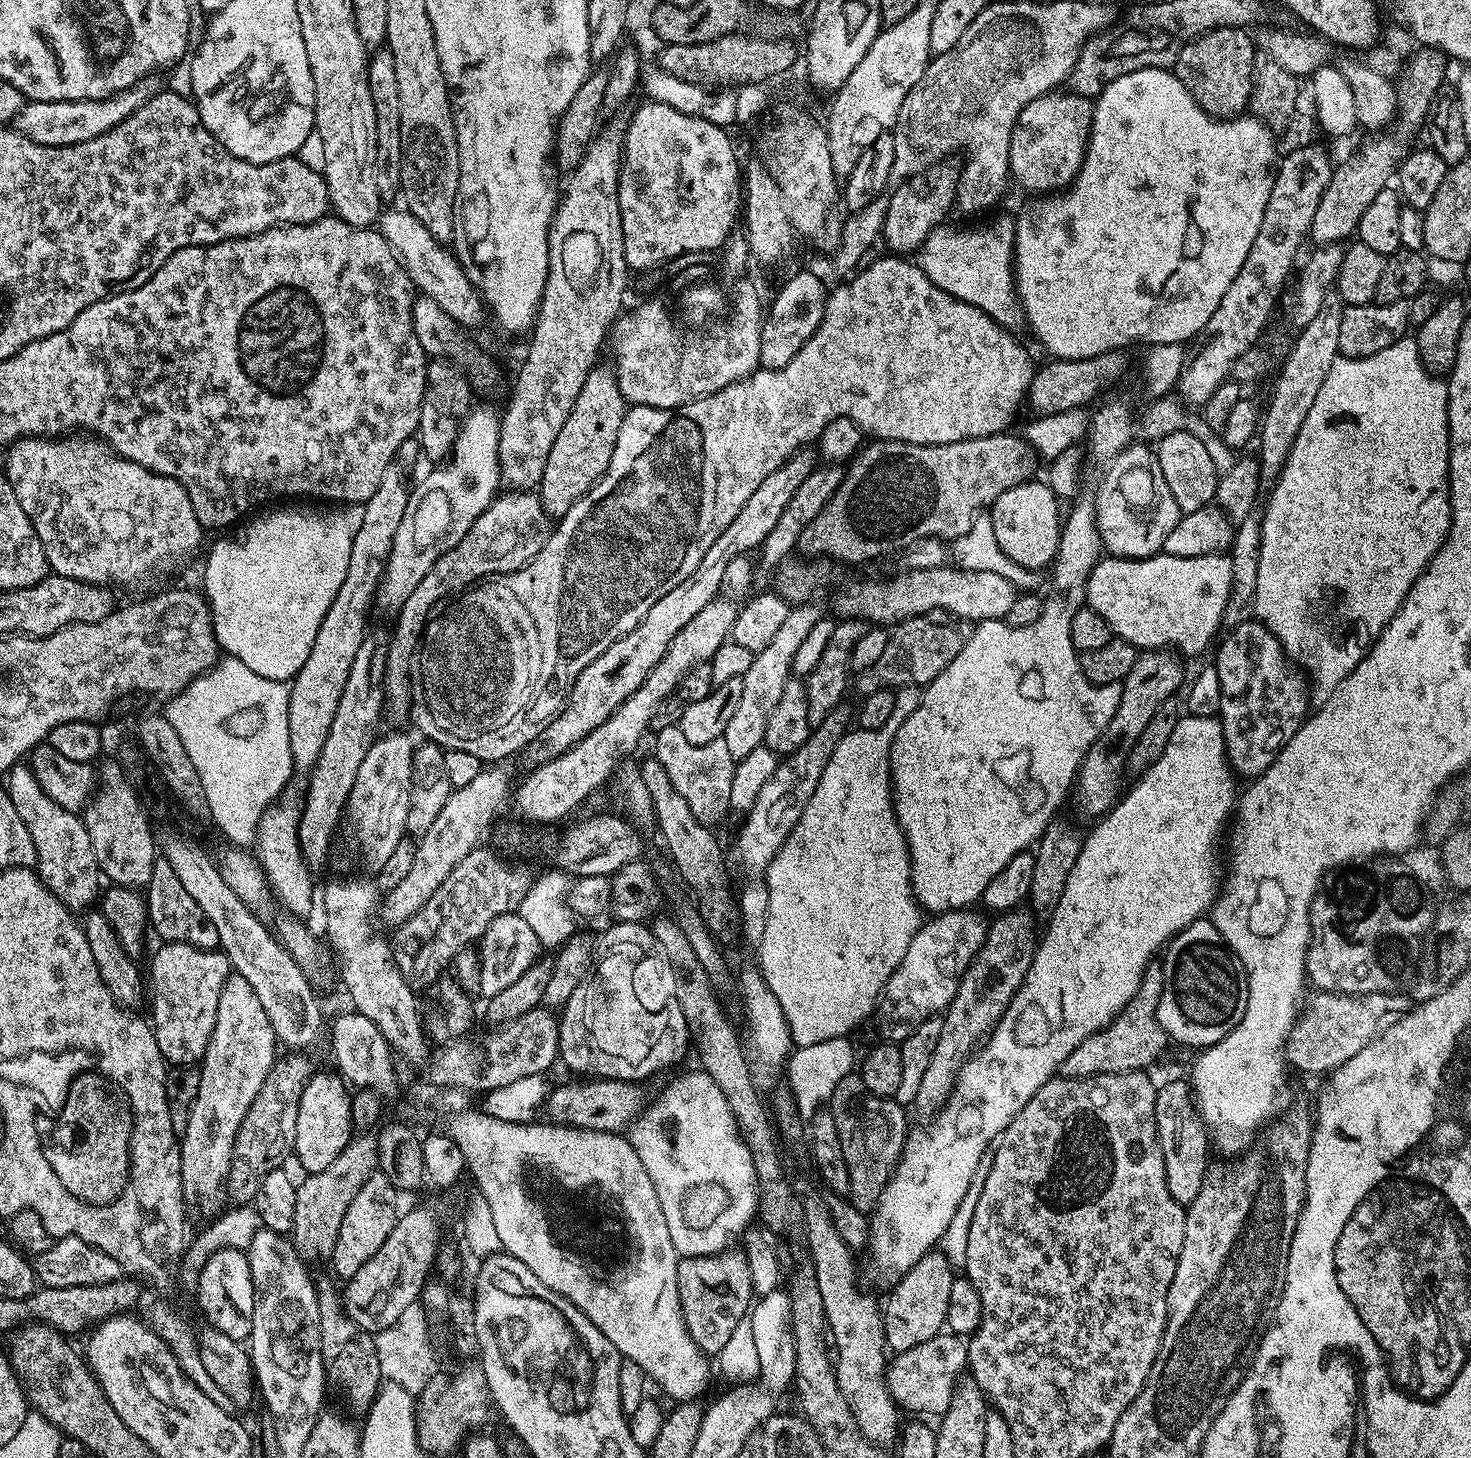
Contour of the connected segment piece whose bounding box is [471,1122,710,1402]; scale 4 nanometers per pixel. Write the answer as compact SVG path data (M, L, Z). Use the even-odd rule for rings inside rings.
M527 1122L524 1125L524 1156L520 1156L520 1164L500 1164L500 1140L496 1140L496 1132L480 1132L476 1136L476 1173L471 1179L477 1183L479 1195L484 1196L489 1203L490 1211L494 1216L495 1229L501 1239L502 1249L507 1255L518 1258L522 1266L526 1266L550 1290L554 1290L559 1296L565 1296L606 1338L610 1338L612 1345L620 1352L621 1357L636 1362L645 1372L647 1379L657 1384L668 1396L673 1396L676 1402L696 1402L700 1395L708 1388L708 1362L709 1357L695 1344L690 1336L686 1322L683 1320L682 1306L678 1296L678 1253L674 1242L670 1242L670 1230L666 1227L666 1214L662 1214L662 1202L658 1202L658 1194L654 1194L654 1182L650 1182L650 1174L646 1174L646 1166L642 1166L642 1158L634 1150L632 1141L627 1135L615 1132L599 1132L598 1130L573 1128L570 1125L545 1122L536 1124ZM600 1172L616 1172L612 1176L612 1184L604 1184L604 1176Z

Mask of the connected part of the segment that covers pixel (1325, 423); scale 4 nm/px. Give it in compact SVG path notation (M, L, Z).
M1405 338L1394 342L1386 346L1386 350L1378 350L1378 354L1336 357L1318 391L1314 406L1310 408L1294 440L1281 474L1271 485L1270 491L1272 493L1268 501L1264 506L1262 504L1261 557L1258 558L1254 616L1272 631L1291 663L1307 673L1315 695L1317 692L1320 698L1327 698L1351 674L1354 666L1358 666L1358 662L1362 662L1368 655L1369 648L1392 621L1416 579L1423 574L1434 554L1443 546L1452 521L1448 485L1448 386L1439 375L1424 367L1415 339Z

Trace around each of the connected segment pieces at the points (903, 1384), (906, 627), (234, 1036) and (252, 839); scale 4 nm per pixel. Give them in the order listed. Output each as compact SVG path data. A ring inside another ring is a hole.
M944 1330L928 1342L914 1346L891 1357L886 1369L886 1383L892 1400L908 1412L925 1412L928 1416L940 1418L950 1406L955 1392L968 1367L968 1345L961 1337Z
M940 608L900 621L889 631L886 648L878 662L855 677L854 690L856 688L858 696L863 698L882 688L925 687L962 650L971 636L971 629L969 621Z
M231 973L223 984L215 1030L200 1063L198 1096L190 1109L187 1128L179 1137L184 1203L198 1215L208 1216L204 1218L215 1217L225 1207L234 1138L277 1059L276 1048L274 1028L253 986L242 975Z
M224 658L219 661L217 667L212 668L208 672L201 674L197 680L190 686L186 686L177 696L171 697L167 701L168 704L162 708L162 714L170 722L170 726L174 726L174 730L178 730L178 738L182 738L182 746L186 746L186 754L190 754L191 760L194 761L194 770L198 770L198 778L202 778L202 788L206 794L208 802L208 810L211 820L213 819L220 832L225 836L227 843L232 846L252 846L256 843L256 831L260 825L260 819L268 805L281 799L284 787L288 784L288 779L294 773L294 765L292 763L292 754L290 752L290 722L288 721L288 690L289 685L282 680L271 680L270 678L262 678L262 674L254 674L254 670L250 670L250 666L246 666L242 662L231 658Z

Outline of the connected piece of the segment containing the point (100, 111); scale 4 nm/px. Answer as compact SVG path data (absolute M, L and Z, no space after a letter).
M153 74L140 79L134 86L107 96L106 99L78 100L36 100L27 101L12 121L15 131L44 146L78 145L100 137L116 125L120 125L126 117L140 109L152 97L163 91L164 82L160 76Z

